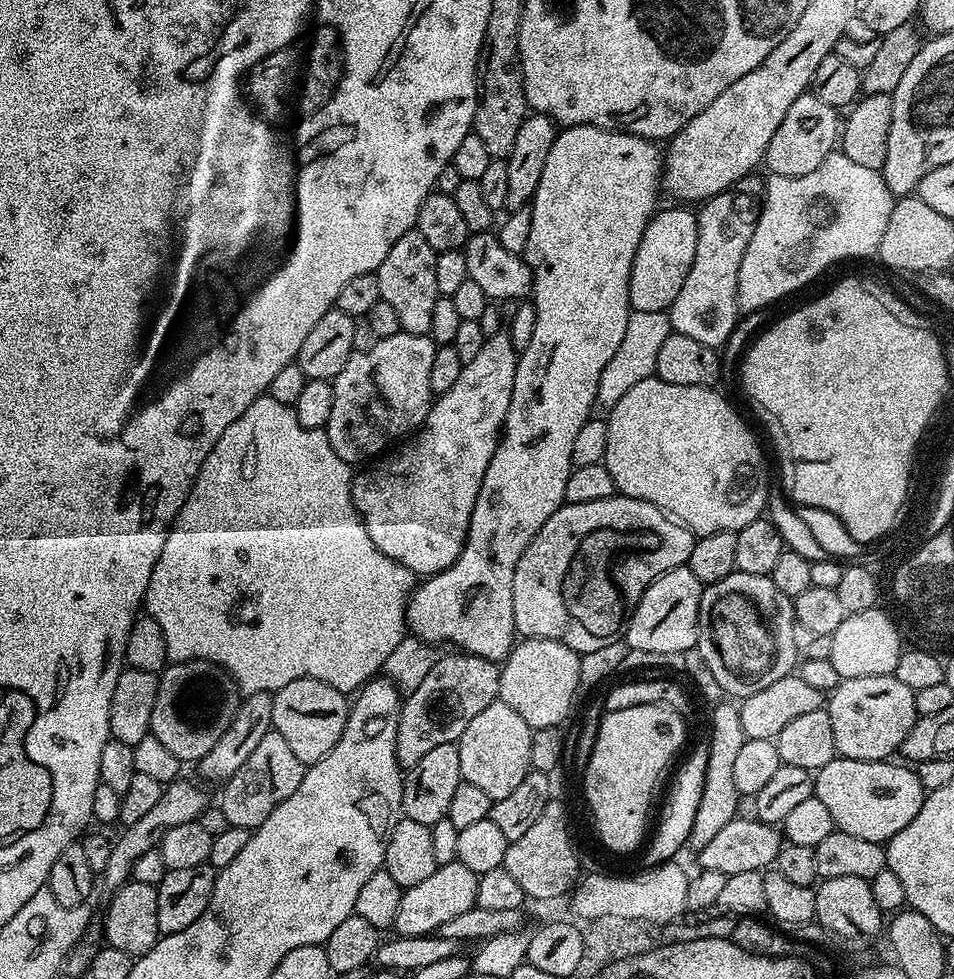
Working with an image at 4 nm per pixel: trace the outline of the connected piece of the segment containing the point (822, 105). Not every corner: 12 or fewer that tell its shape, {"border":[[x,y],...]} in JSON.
{"border":[[794,98],[762,161],[774,176],[818,170],[837,147],[837,109]]}

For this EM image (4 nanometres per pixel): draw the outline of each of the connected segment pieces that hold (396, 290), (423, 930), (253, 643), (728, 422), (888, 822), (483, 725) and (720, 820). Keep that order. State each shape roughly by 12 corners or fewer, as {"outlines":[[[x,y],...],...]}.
{"outlines":[[[418,231],[376,269],[401,332],[427,336],[437,252]],[[457,859],[402,891],[397,937],[431,936],[476,907],[478,874]],[[260,396],[143,611],[245,693],[359,690],[416,573],[353,465]],[[638,382],[607,413],[617,493],[697,537],[768,502],[715,387]],[[888,760],[826,762],[814,794],[833,825],[884,844],[926,789]],[[497,698],[459,738],[461,780],[489,798],[531,769],[533,728]],[[739,707],[711,709],[702,798],[687,847],[699,850],[742,803],[734,761],[746,739]]]}

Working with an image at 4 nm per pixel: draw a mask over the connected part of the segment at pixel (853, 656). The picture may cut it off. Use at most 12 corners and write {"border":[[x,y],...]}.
{"border":[[877,606],[845,615],[829,662],[841,678],[891,676],[902,651]]}

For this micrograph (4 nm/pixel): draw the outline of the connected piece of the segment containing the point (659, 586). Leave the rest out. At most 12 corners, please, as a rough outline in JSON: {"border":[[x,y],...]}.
{"border":[[688,567],[659,576],[622,633],[633,652],[696,646],[702,586]]}

